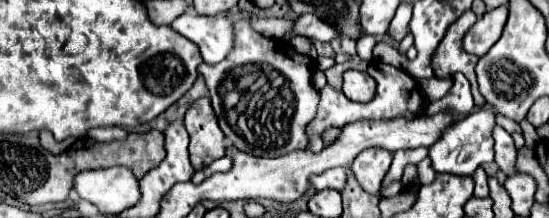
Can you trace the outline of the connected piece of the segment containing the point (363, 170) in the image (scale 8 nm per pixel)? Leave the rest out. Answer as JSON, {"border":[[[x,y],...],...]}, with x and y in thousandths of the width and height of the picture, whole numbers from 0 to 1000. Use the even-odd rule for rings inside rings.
{"border":[[[668,679],[661,688],[661,706],[654,706],[654,725],[647,725],[639,780],[665,881],[687,890],[701,798],[709,789],[712,734],[716,734],[712,697],[690,679]]]}

